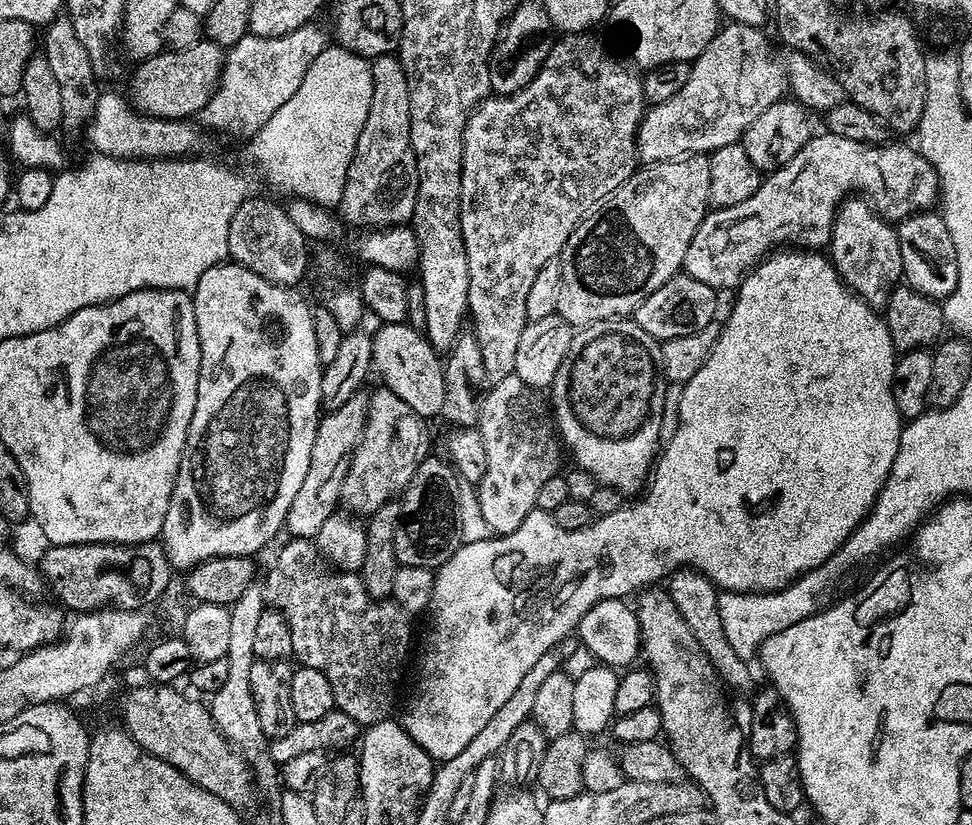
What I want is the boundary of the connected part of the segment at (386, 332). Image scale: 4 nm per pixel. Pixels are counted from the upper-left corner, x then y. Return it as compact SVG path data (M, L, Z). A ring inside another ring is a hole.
M407 322L403 324L379 325L372 337L372 359L375 371L380 371L383 383L410 410L414 410L418 417L439 417L442 412L444 370L441 357L435 348L428 342L427 335L423 331L416 331Z

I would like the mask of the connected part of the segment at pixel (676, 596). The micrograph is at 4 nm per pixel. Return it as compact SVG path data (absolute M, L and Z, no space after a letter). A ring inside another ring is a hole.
M689 567L673 569L669 573L667 580L666 591L671 594L671 600L678 607L683 620L690 626L691 632L699 642L700 648L708 656L708 660L711 662L712 668L715 669L719 679L729 689L732 687L736 692L749 691L748 693L751 693L753 691L751 665L739 658L738 654L730 646L726 634L724 634L719 614L719 591L716 586L709 582L700 572L696 572Z

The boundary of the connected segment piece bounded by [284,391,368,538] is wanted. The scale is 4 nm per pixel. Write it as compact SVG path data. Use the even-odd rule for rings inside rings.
M363 391L355 392L346 406L338 406L338 410L321 415L314 434L314 450L310 450L310 470L306 470L306 479L298 489L298 494L294 494L294 502L290 502L288 517L284 520L289 537L315 538L326 519L338 512L342 482L348 473L352 453L356 451L356 443L364 433L367 417L368 396Z

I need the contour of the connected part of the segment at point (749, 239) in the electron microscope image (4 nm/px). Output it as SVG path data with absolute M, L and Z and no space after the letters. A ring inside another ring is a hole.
M830 131L823 135L813 135L790 162L765 175L746 202L709 211L686 250L683 271L711 288L735 289L774 246L823 249L823 244L825 247L831 241L837 208L853 194L866 198L889 222L905 220L937 203L940 179L932 163L915 147L889 142L863 144Z

